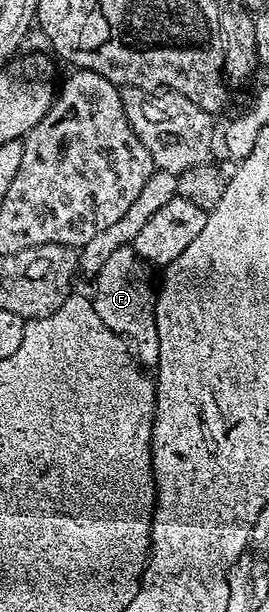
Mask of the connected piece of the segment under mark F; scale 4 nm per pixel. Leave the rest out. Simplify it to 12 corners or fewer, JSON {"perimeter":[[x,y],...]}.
{"perimeter":[[122,245],[96,274],[97,315],[158,366],[152,266]]}

